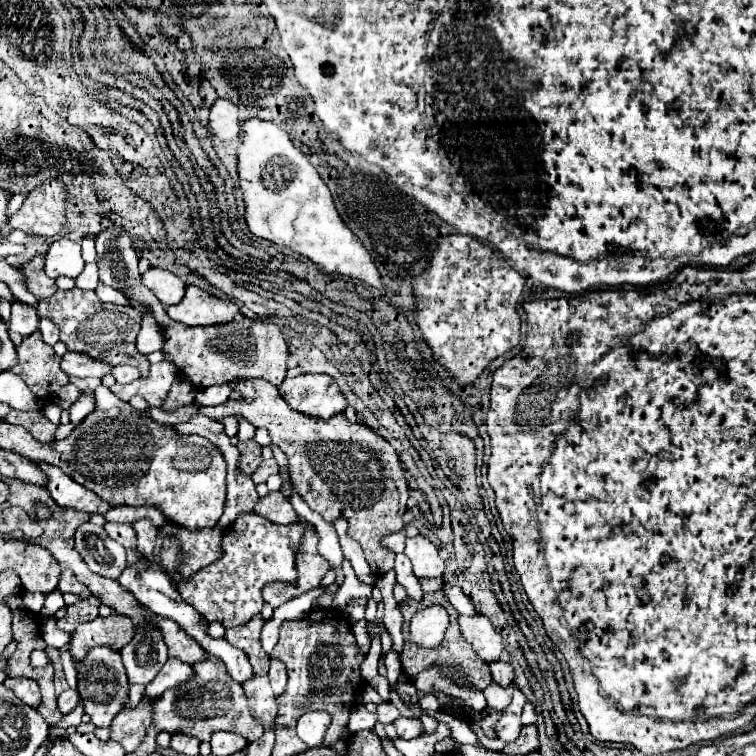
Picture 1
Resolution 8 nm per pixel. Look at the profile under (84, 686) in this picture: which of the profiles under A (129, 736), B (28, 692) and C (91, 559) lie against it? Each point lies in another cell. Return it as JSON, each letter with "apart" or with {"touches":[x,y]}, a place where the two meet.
{"A":{"touches":[114,718]},"B":"apart","C":"apart"}

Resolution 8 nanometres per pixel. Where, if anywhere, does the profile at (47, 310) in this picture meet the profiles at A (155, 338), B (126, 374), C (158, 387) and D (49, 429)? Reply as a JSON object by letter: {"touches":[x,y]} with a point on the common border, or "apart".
{"A":{"touches":[137,335]},"B":{"touches":[129,365]},"C":{"touches":[148,371]},"D":"apart"}

